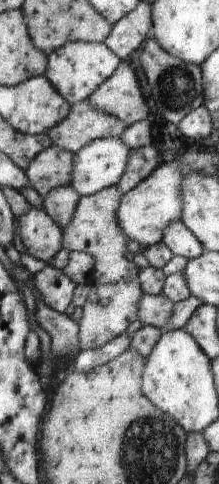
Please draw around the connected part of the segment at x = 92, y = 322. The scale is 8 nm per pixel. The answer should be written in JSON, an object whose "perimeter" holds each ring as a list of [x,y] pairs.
{"perimeter":[[[118,186],[101,189],[89,196],[81,196],[72,221],[64,228],[64,247],[73,252],[86,252],[96,260],[93,289],[83,305],[78,322],[82,350],[99,348],[114,336],[124,333],[132,321],[137,319],[142,291],[138,274],[140,269],[127,259],[129,237],[117,222],[117,211],[124,196]]]}

